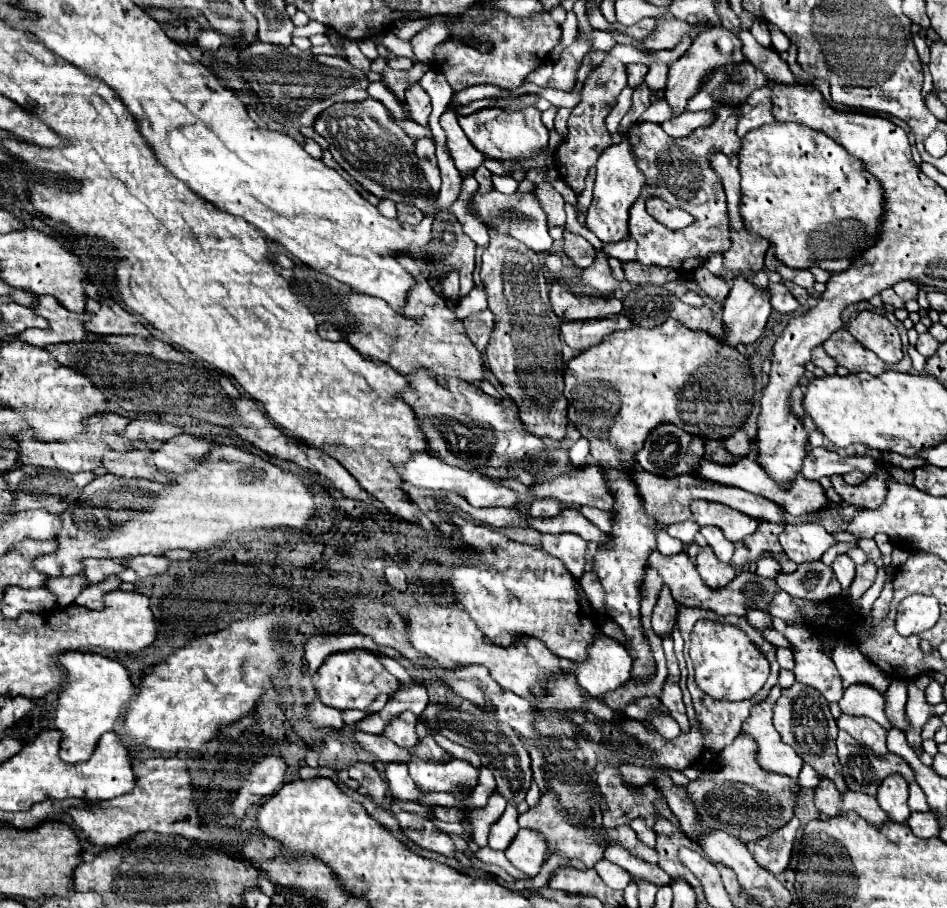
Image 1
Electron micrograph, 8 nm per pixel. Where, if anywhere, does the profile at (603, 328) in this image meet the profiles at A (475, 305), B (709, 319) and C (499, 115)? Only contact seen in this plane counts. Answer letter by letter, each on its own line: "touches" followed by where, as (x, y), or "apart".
A: apart
B: touches (628, 317)
C: apart

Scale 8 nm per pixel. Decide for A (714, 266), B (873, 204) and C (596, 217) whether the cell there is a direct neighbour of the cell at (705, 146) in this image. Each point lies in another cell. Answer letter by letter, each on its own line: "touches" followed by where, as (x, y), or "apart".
A: touches (711, 252)
B: touches (740, 149)
C: touches (642, 174)

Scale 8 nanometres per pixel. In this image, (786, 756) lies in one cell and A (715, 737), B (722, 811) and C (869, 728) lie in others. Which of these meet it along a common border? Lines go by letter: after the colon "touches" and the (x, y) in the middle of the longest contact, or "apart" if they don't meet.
A: touches (752, 707)
B: touches (759, 764)
C: apart

